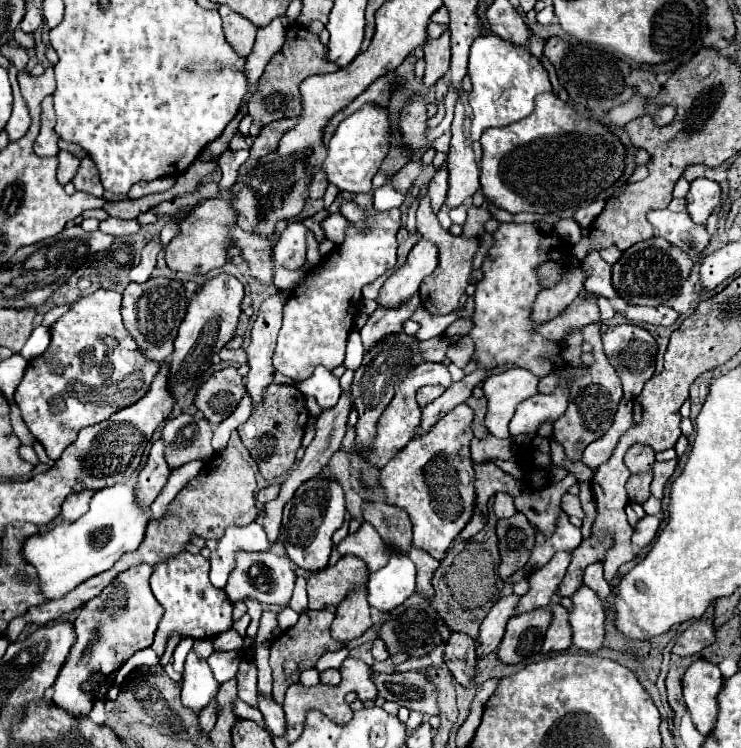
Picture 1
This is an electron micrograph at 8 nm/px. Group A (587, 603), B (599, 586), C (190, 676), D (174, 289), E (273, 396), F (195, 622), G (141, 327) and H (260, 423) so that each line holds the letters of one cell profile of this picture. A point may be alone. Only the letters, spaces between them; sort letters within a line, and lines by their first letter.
A
B
C
D G
E H
F

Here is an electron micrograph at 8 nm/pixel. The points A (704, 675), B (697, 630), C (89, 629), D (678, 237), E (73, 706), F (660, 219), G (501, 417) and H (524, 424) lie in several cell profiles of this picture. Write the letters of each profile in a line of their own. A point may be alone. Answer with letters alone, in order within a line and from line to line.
A
B
C E
D F
G
H

